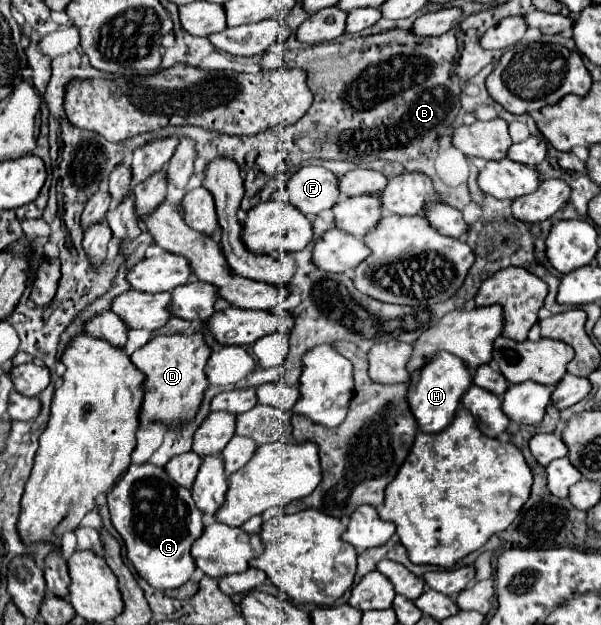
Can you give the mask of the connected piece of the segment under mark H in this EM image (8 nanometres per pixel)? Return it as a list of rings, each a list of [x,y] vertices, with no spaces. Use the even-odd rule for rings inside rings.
[[[448,352],[436,354],[436,358],[432,358],[428,362],[428,366],[422,366],[420,370],[416,370],[412,374],[410,388],[408,388],[408,402],[410,402],[412,414],[418,420],[420,430],[422,432],[444,430],[452,422],[456,408],[460,404],[460,398],[466,394],[470,384],[472,384],[470,368],[464,366],[464,362],[460,358],[456,358],[454,354],[448,354]]]

